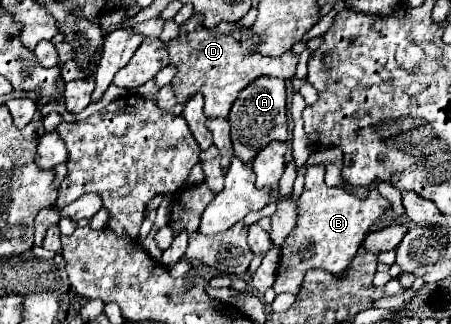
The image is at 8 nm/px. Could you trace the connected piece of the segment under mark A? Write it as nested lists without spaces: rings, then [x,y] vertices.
[[[259,76],[243,88],[239,98],[233,102],[229,112],[231,122],[231,142],[235,156],[243,162],[253,162],[255,156],[275,138],[287,138],[287,116],[285,116],[285,82],[271,76]]]

